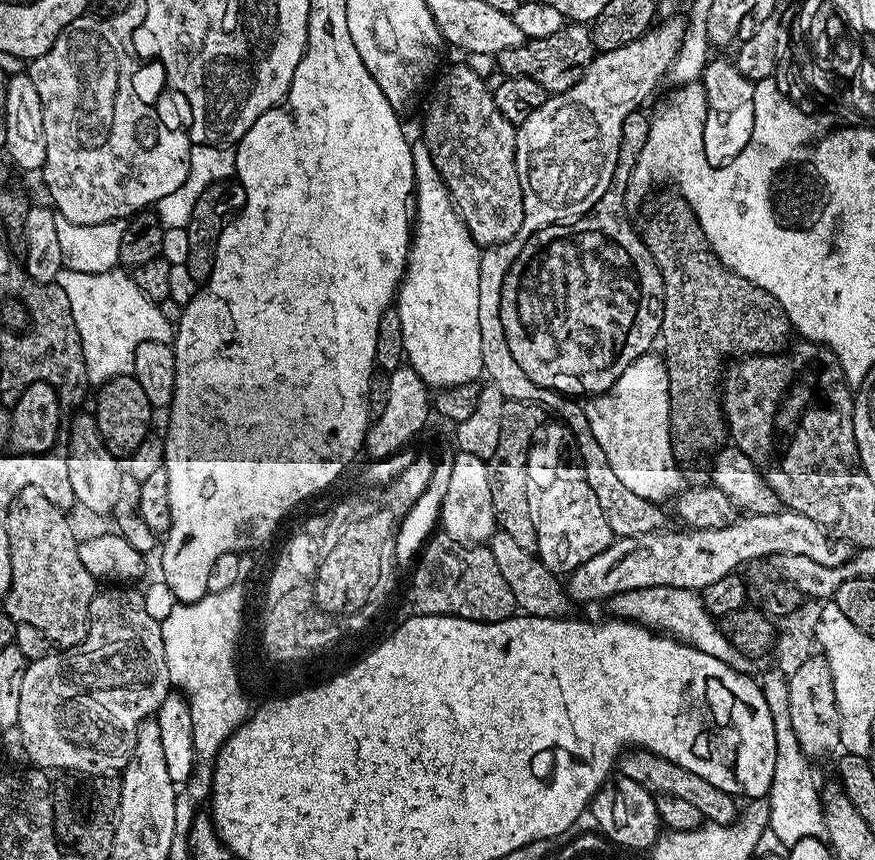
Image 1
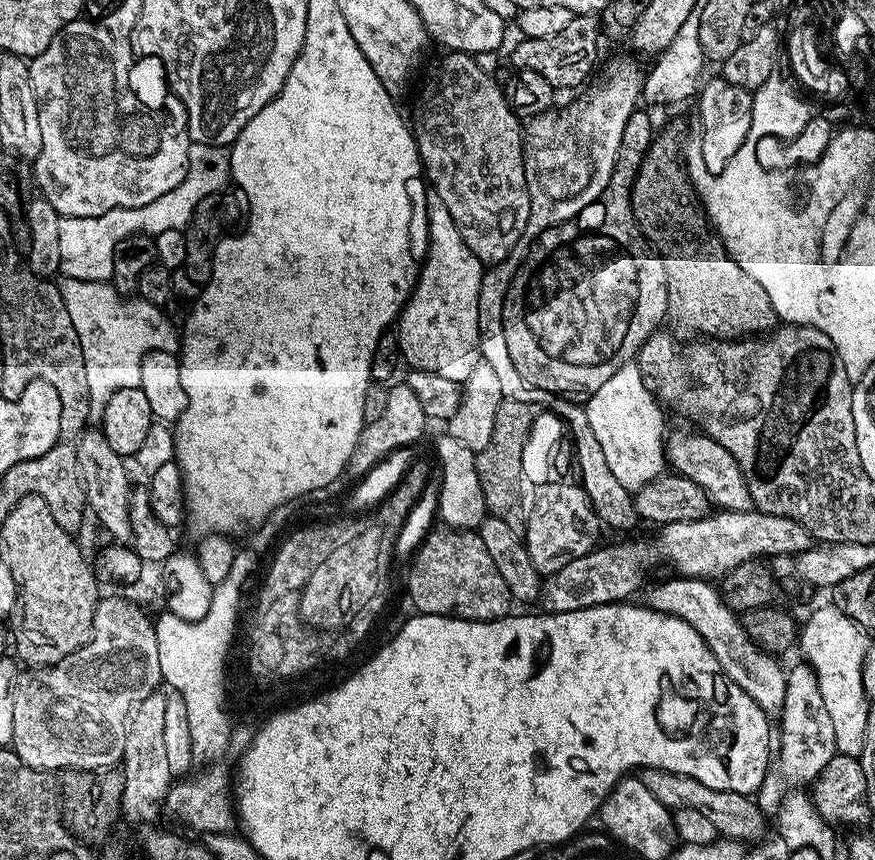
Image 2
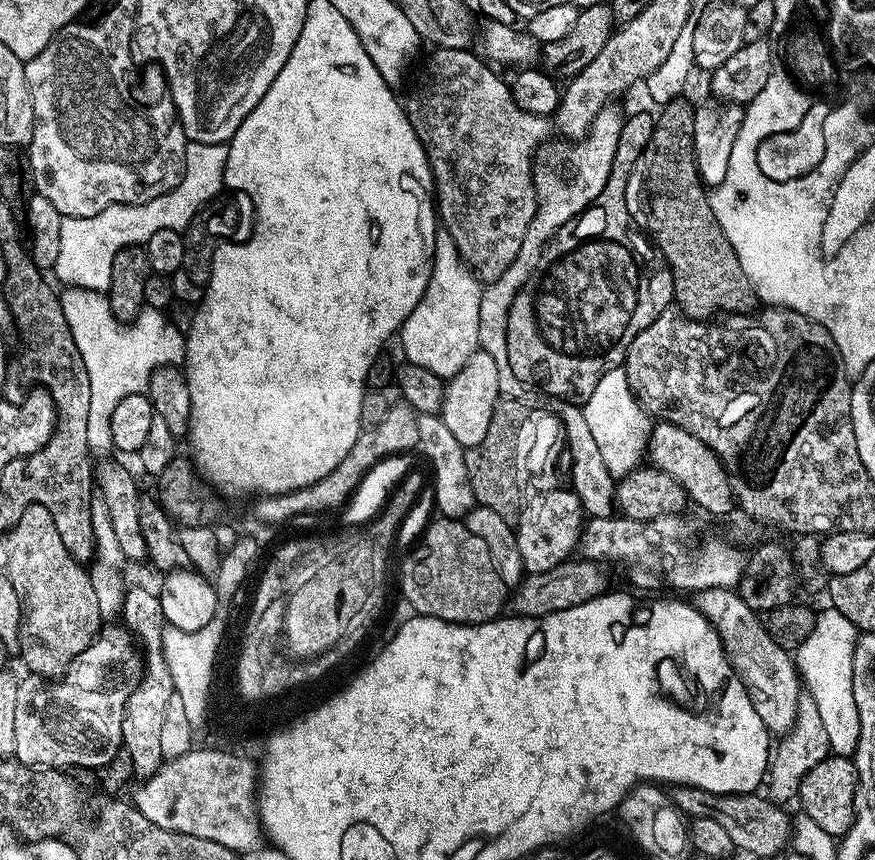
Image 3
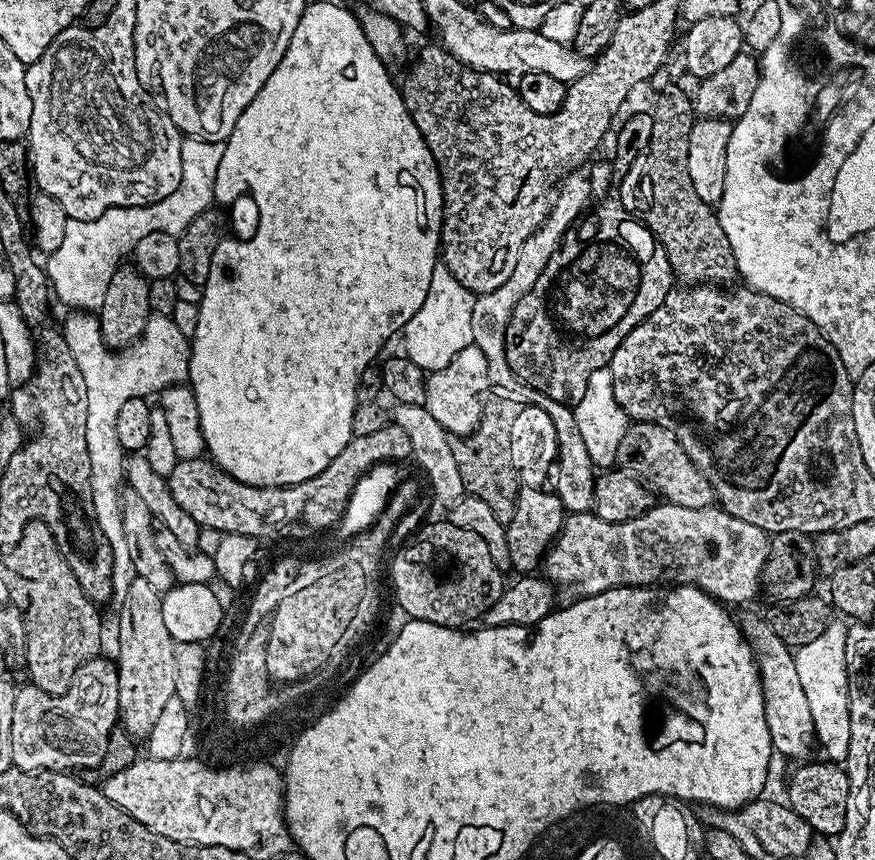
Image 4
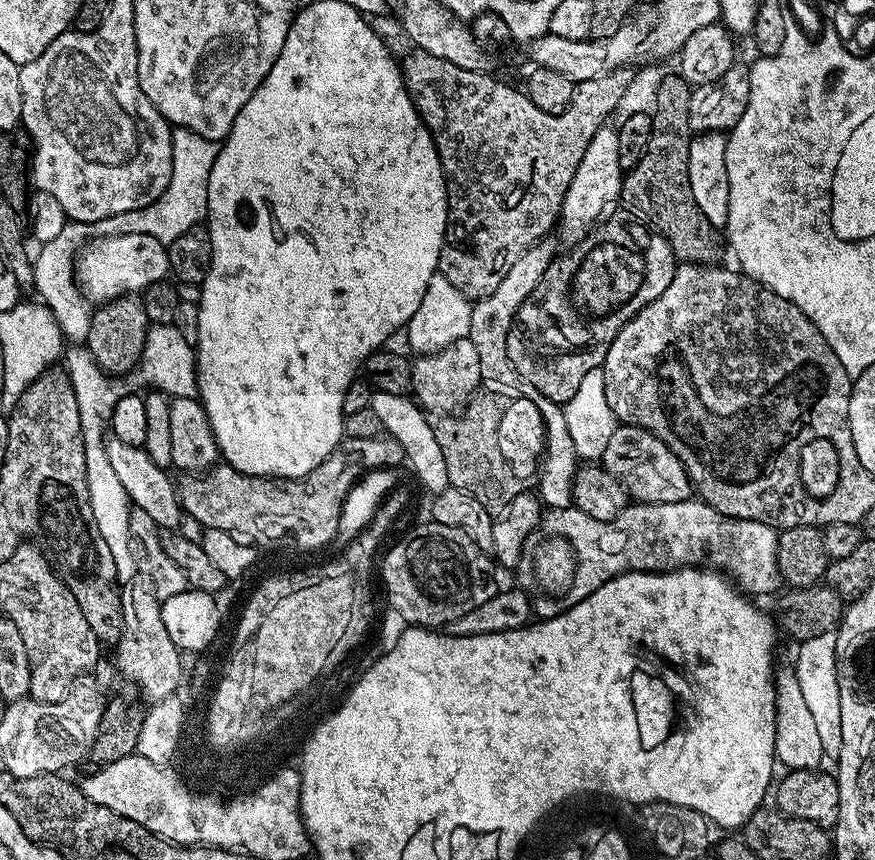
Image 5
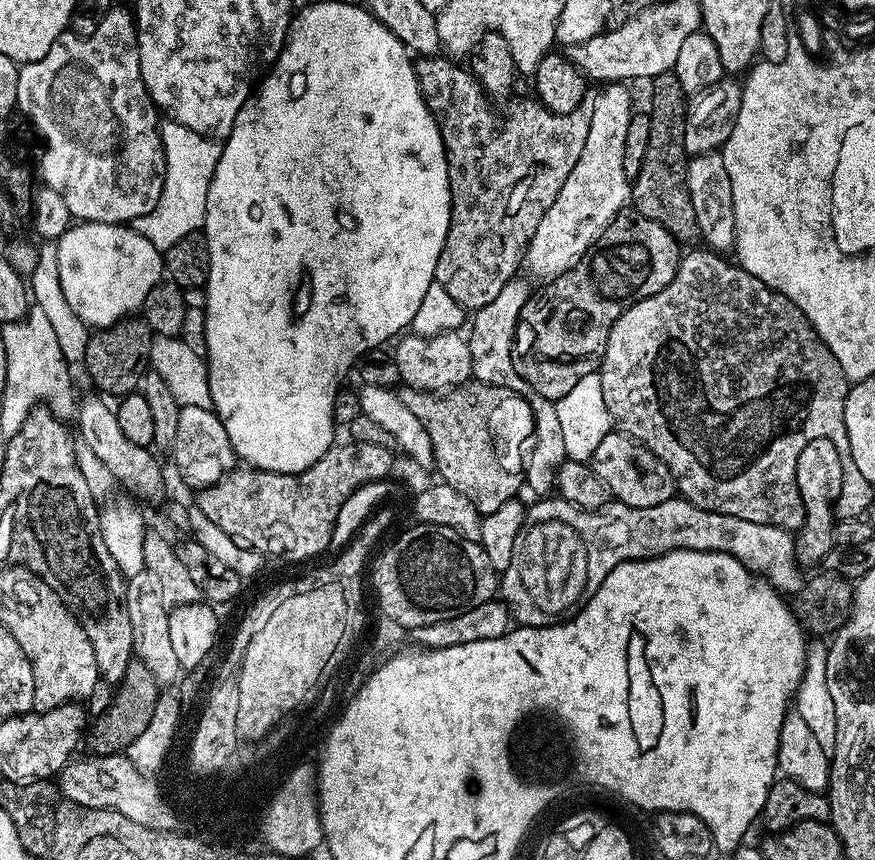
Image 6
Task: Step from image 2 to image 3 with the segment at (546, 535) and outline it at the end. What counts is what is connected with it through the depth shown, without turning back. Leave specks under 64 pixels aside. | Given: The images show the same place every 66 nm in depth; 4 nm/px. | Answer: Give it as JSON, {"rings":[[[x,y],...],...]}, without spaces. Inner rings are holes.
{"rings":[[[567,487],[546,488],[532,493],[525,499],[515,526],[518,554],[522,556],[522,566],[528,574],[554,570],[569,559],[577,551],[586,523],[580,499]]]}

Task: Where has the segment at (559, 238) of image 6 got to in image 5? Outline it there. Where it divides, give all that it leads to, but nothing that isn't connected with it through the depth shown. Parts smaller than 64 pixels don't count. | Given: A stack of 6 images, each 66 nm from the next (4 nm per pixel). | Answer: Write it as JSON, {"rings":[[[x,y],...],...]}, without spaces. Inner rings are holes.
{"rings":[[[605,126],[590,138],[590,146],[586,146],[586,154],[582,154],[582,162],[578,162],[578,170],[574,170],[574,178],[564,195],[558,217],[558,233],[569,246],[575,246],[596,227],[600,216],[615,200],[622,196],[625,173],[620,172],[620,133],[615,127]]]}

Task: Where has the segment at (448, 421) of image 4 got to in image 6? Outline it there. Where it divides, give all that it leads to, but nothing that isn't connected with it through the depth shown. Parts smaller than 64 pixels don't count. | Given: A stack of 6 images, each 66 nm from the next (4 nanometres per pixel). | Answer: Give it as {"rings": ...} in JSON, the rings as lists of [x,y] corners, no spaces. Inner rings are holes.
{"rings":[[[459,331],[438,332],[429,336],[404,334],[395,341],[395,344],[396,365],[400,384],[404,388],[413,388],[415,392],[443,394],[473,379],[470,346]]]}

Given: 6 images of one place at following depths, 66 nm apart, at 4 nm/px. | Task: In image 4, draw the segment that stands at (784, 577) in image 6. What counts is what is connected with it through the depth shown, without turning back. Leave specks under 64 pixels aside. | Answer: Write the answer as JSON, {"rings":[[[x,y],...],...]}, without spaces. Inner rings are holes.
{"rings":[[[660,502],[646,514],[617,524],[606,522],[592,512],[573,512],[560,527],[560,533],[556,535],[551,548],[545,552],[542,572],[564,602],[625,586],[647,588],[693,584],[725,605],[733,606],[754,599],[756,592],[758,596],[761,591],[760,575],[768,557],[769,543],[769,533],[758,526],[750,526],[750,522],[742,522],[742,518],[734,518],[734,514],[725,512],[719,506],[691,508]]]}

